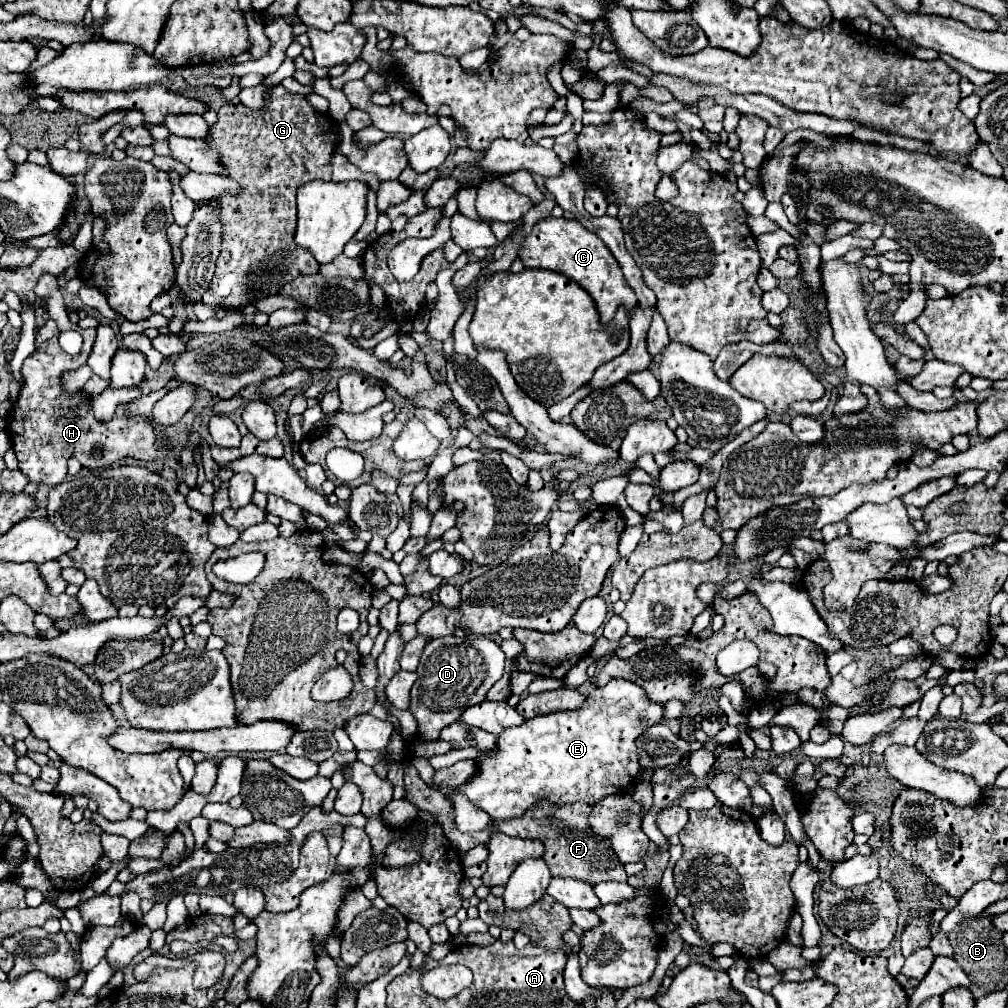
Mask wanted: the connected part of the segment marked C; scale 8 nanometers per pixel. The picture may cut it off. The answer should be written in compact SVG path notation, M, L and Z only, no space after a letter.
M548 216L540 222L536 222L530 230L530 234L524 238L518 258L526 268L544 268L552 272L560 272L566 278L578 282L596 302L596 308L600 312L600 320L608 324L614 318L614 312L620 304L626 306L628 314L636 308L636 294L632 288L624 282L624 276L620 272L620 266L616 258L608 252L606 244L586 230L578 220L566 220L566 218L554 218Z

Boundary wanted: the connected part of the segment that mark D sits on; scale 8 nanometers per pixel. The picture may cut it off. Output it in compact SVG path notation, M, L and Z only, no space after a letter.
M442 636L430 640L416 668L418 680L410 692L408 710L414 714L418 732L412 740L408 740L408 746L412 748L418 740L438 740L442 728L456 722L466 708L480 704L488 690L502 678L504 658L504 652L490 636Z

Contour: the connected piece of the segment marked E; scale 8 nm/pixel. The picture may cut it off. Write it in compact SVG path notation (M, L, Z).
M614 678L606 686L594 688L578 710L536 716L532 720L526 720L522 726L504 730L496 742L498 750L492 756L478 760L480 774L472 778L468 784L460 786L458 790L464 792L470 802L474 802L478 808L488 812L494 820L508 820L514 816L522 816L532 804L540 800L548 800L550 804L556 806L568 802L596 804L602 800L602 796L620 794L624 792L626 786L636 782L640 774L636 738L646 728L662 720L664 720L664 706L652 704L644 688L632 684L630 680Z

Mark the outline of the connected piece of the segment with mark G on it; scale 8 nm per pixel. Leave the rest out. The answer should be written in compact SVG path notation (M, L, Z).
M282 84L270 88L270 92L272 92L272 96L270 96L266 108L262 108L262 110L250 110L250 108L246 108L244 104L238 104L238 106L230 104L230 106L220 108L220 110L218 110L218 122L212 126L212 136L210 136L210 140L208 140L208 144L220 152L224 170L228 170L228 172L224 172L224 174L226 174L228 178L240 182L242 188L244 188L244 192L242 192L240 196L220 196L220 198L216 198L216 200L220 202L220 220L222 220L222 224L224 224L224 240L222 240L222 252L220 252L220 256L218 256L218 264L216 264L214 278L212 278L212 282L210 282L208 292L202 296L202 302L204 302L206 306L210 306L210 308L242 310L242 308L246 308L246 306L252 306L252 304L254 304L256 300L260 300L260 298L276 296L276 294L280 292L280 288L284 288L284 284L292 282L296 276L300 276L300 274L316 274L318 268L320 268L320 264L314 260L314 256L312 256L306 248L300 248L300 246L294 242L294 232L296 232L296 190L298 190L302 184L306 184L306 182L310 182L310 180L316 180L316 178L332 180L332 166L330 166L330 160L332 160L332 154L334 154L336 148L338 148L338 122L336 122L334 118L330 118L328 114L316 112L316 108L306 100L306 96L302 96L302 94L292 94L292 92L288 92Z

